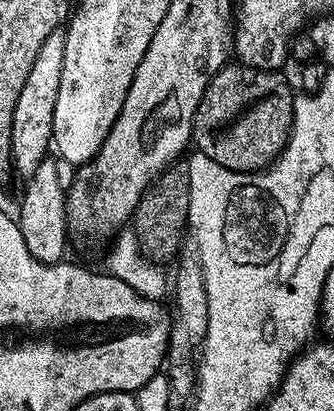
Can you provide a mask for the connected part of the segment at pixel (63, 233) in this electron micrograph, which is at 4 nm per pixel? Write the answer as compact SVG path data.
M45 157L36 165L34 171L26 176L27 184L23 187L23 196L19 199L19 215L17 222L21 229L21 237L25 237L25 245L33 257L42 263L64 262L67 251L67 193L61 185L61 177L57 173L57 162L54 158Z

